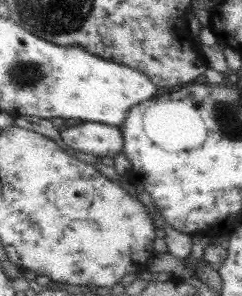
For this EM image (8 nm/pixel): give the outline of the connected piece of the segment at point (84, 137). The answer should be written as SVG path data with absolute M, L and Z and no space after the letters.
M82 122L61 127L58 132L66 146L102 160L106 156L116 156L122 150L122 133L115 126Z

